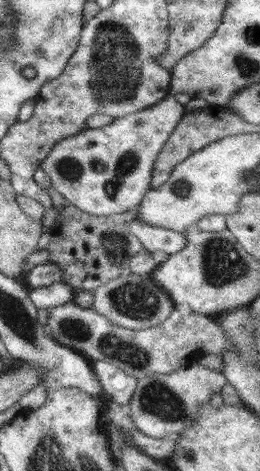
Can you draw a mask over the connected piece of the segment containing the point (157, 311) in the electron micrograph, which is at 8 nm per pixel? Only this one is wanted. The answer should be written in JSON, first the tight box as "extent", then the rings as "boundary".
{"extent":[91,273,176,329],"boundary":[[[134,273],[120,275],[116,279],[106,281],[92,293],[94,302],[91,309],[111,323],[125,329],[151,329],[168,319],[176,307],[168,293],[150,276],[144,277]]]}

